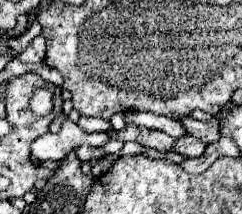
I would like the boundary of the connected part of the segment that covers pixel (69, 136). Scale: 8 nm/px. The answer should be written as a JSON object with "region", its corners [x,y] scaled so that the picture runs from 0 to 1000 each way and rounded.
{"region":[[[269,561],[252,607],[236,626],[178,626],[169,645],[153,645],[128,682],[128,729],[178,748],[252,748],[269,738],[269,720],[285,720],[285,701],[318,692],[318,682],[384,682],[384,692],[417,692],[459,654],[459,617],[343,617],[318,579],[302,579],[293,561]]]}

